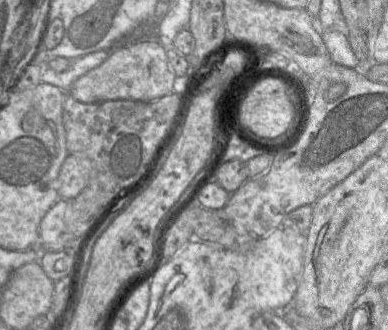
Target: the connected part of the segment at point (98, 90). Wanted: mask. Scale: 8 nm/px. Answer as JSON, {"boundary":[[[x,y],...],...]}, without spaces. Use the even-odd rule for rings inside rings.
{"boundary":[[[143,39],[138,42],[135,42],[132,45],[122,45],[122,46],[113,46],[110,49],[103,49],[109,50],[108,58],[98,67],[88,71],[86,74],[82,75],[81,77],[77,78],[71,85],[69,89],[69,93],[72,95],[74,99],[81,103],[99,103],[107,100],[133,100],[133,101],[141,101],[141,102],[151,102],[155,101],[165,95],[171,94],[172,92],[177,92],[178,89],[182,86],[182,82],[185,78],[177,78],[169,64],[166,49],[161,45],[161,43],[157,39]]]}

